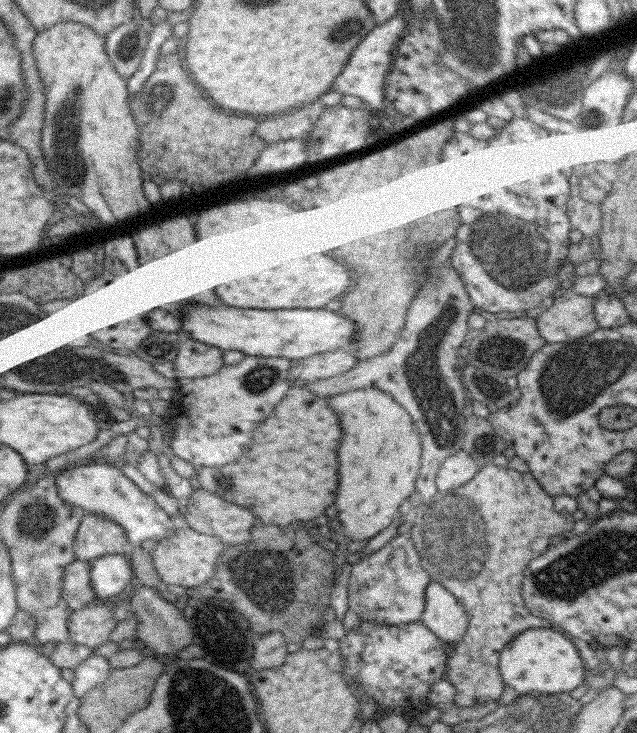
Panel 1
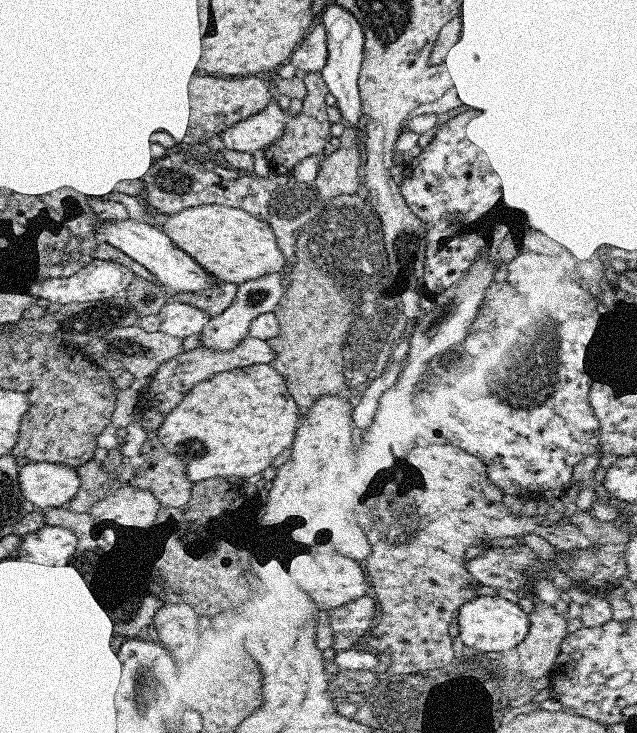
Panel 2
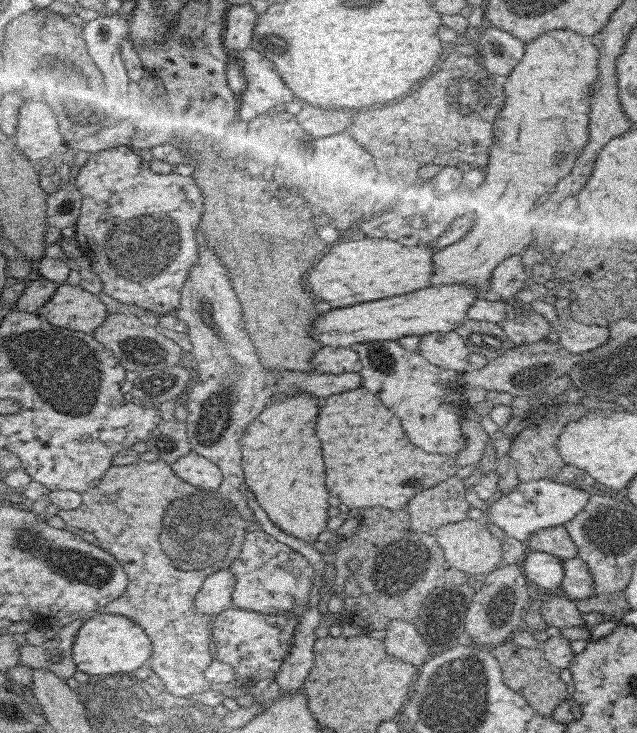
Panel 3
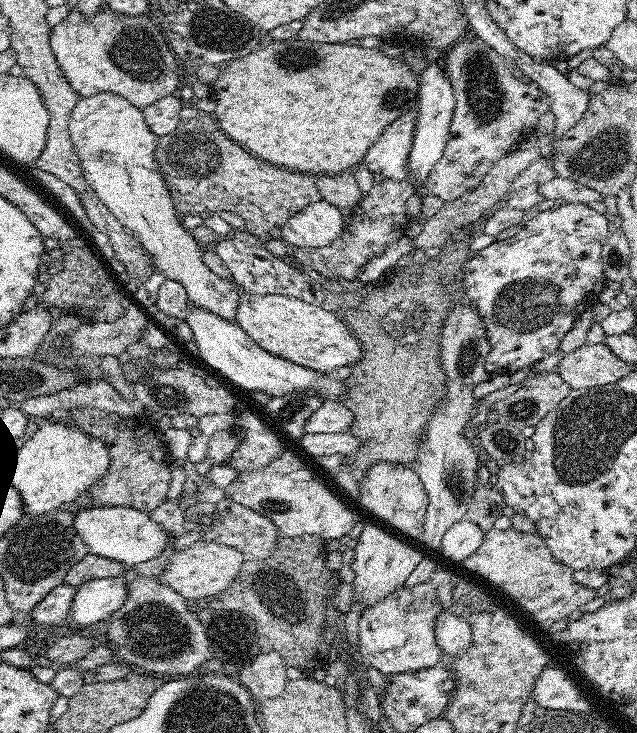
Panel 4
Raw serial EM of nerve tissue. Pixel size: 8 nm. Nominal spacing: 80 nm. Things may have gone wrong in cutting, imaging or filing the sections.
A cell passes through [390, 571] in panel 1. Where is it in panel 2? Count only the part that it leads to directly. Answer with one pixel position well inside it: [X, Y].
[330, 579]

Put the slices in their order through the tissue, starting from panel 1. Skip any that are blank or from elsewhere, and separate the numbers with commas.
1, 3, 4, 2

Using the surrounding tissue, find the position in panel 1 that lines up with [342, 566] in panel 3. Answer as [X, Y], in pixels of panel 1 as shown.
[319, 580]

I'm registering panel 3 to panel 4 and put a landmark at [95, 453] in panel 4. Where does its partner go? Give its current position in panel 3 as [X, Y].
[582, 435]

